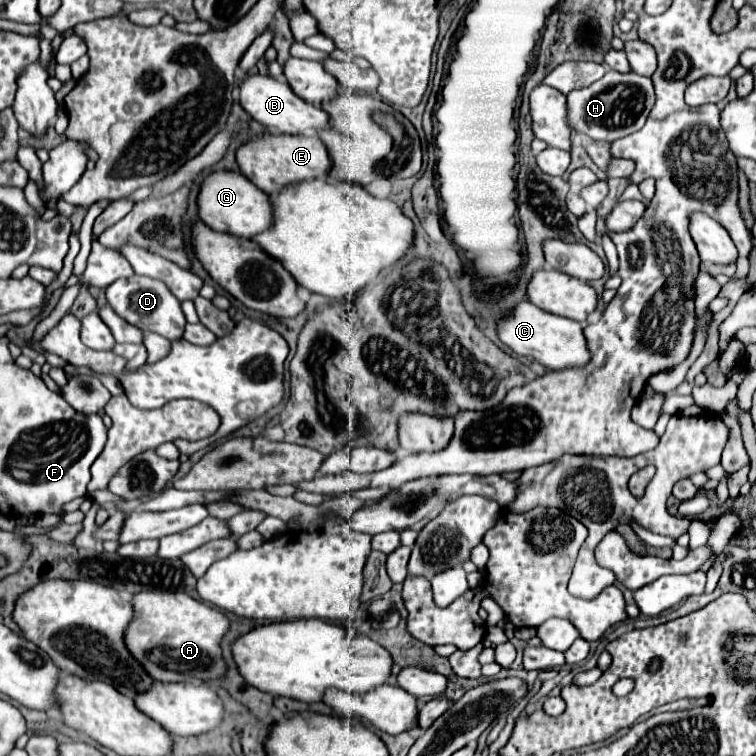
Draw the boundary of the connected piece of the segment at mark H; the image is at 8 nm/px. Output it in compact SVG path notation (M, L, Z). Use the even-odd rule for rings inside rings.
M609 70L601 80L593 82L587 88L573 90L567 96L569 124L575 130L591 136L593 140L605 140L605 142L615 142L623 136L641 130L653 104L655 104L655 92L651 78L633 72L621 74L615 70Z

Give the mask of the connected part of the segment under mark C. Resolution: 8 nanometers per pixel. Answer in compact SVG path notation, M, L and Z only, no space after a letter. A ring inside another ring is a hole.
M519 302L509 316L501 316L495 324L499 340L515 354L533 356L549 370L563 370L569 366L583 366L589 362L589 350L583 336L583 328L575 320L567 320L545 310L533 308L531 302Z

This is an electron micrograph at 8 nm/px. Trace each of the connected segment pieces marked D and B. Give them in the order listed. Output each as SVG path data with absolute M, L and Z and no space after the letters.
M131 276L113 282L107 288L107 304L129 324L165 336L167 340L179 340L185 328L185 314L181 302L171 294L171 290L161 280L151 280L147 276Z
M261 74L247 76L239 84L239 104L259 124L263 124L269 132L275 132L275 134L307 134L307 136L313 136L313 134L317 134L319 128L329 126L329 116L323 110L301 100L299 96L293 94L293 90L285 82L279 82L271 76L261 76Z

